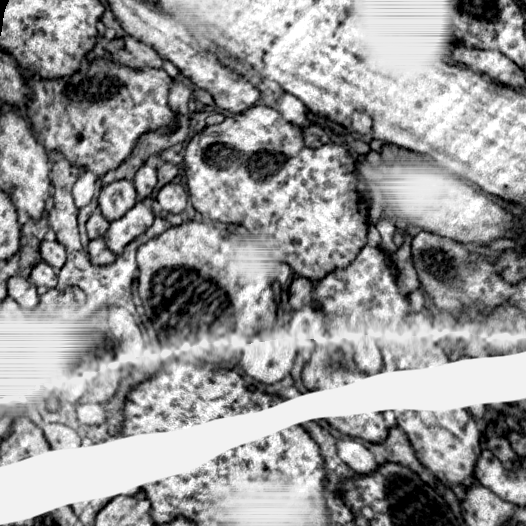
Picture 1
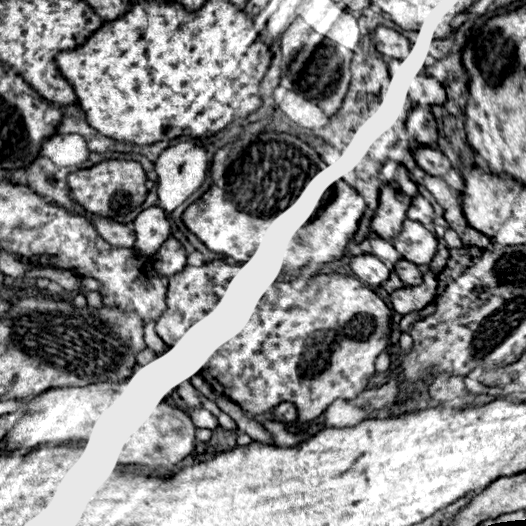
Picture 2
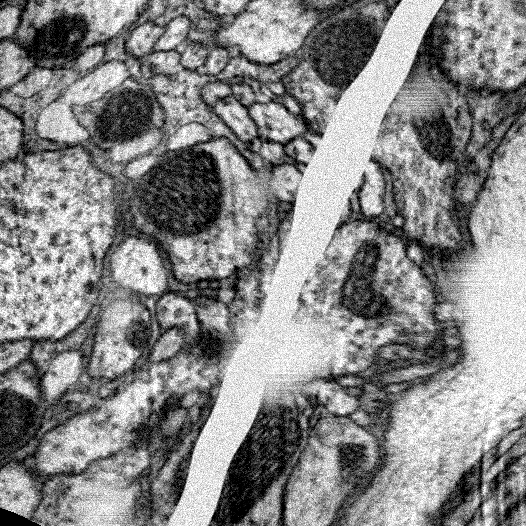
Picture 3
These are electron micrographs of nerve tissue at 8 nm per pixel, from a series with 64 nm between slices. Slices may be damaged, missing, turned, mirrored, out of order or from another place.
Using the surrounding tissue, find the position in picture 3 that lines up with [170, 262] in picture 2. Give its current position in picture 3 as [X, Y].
[214, 314]

